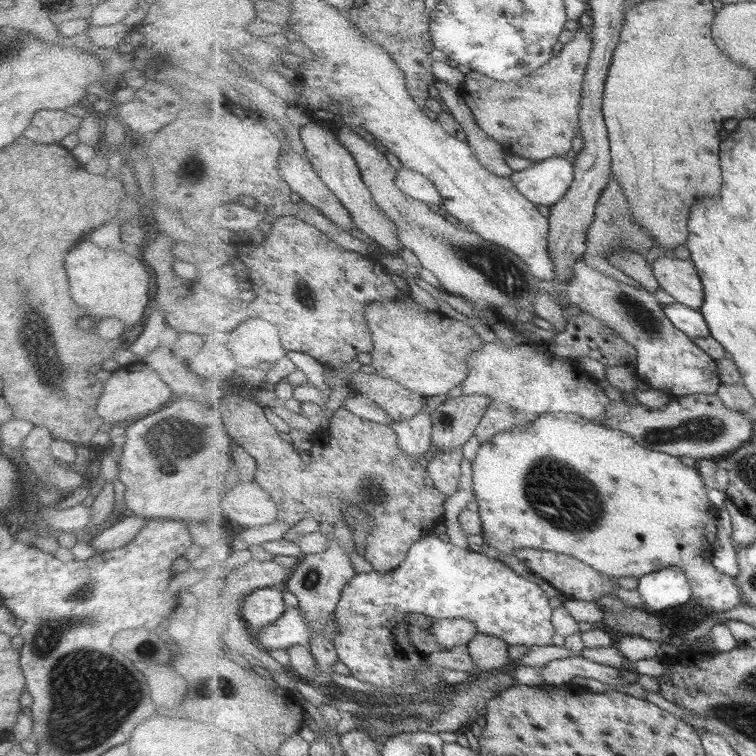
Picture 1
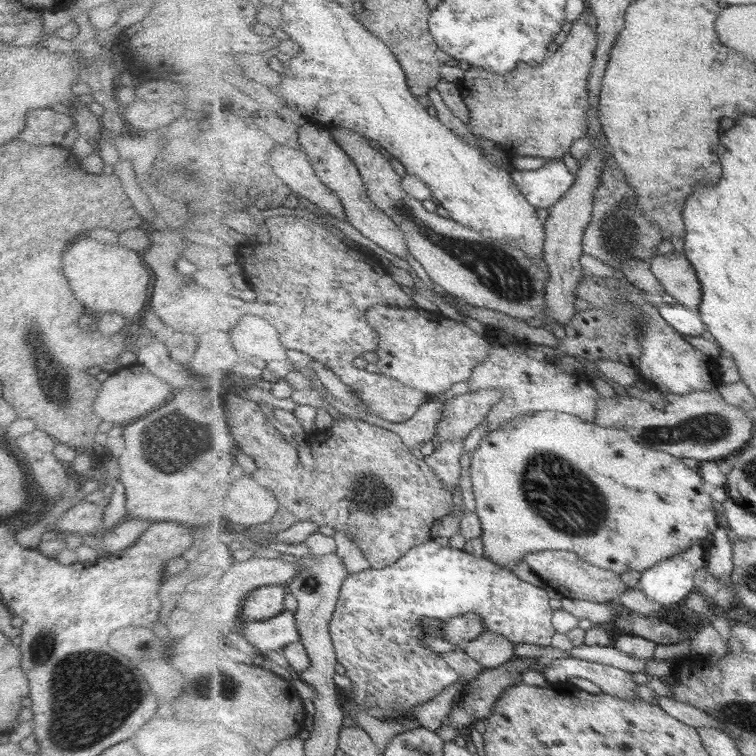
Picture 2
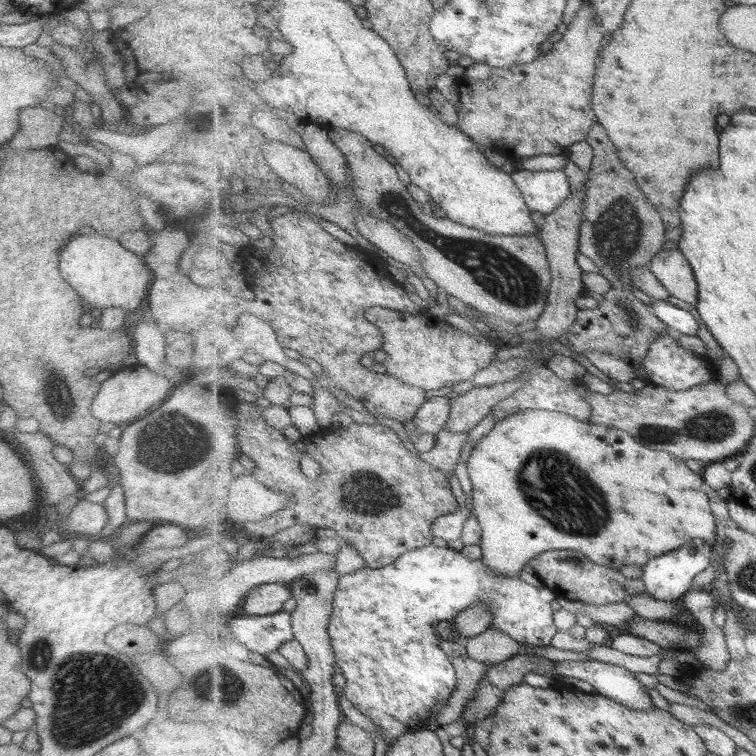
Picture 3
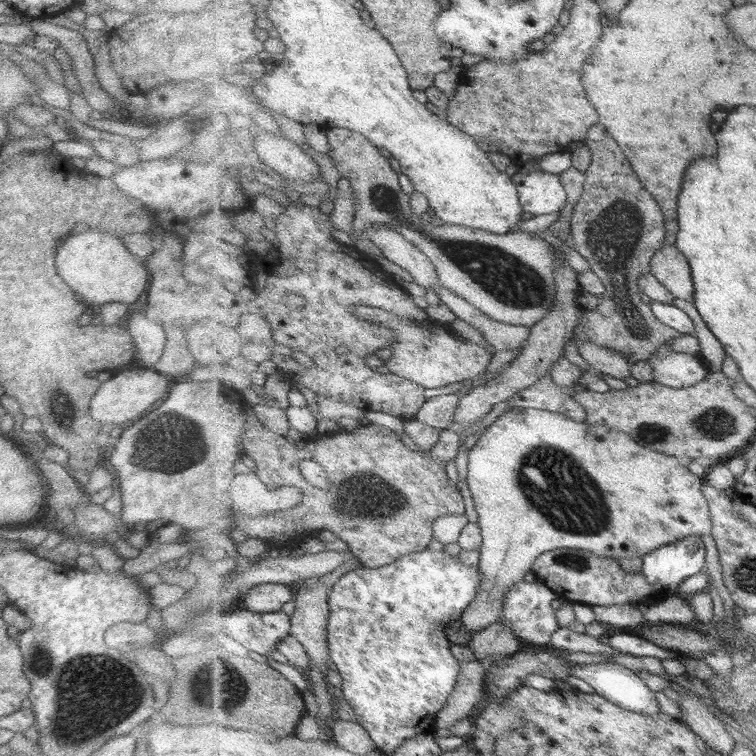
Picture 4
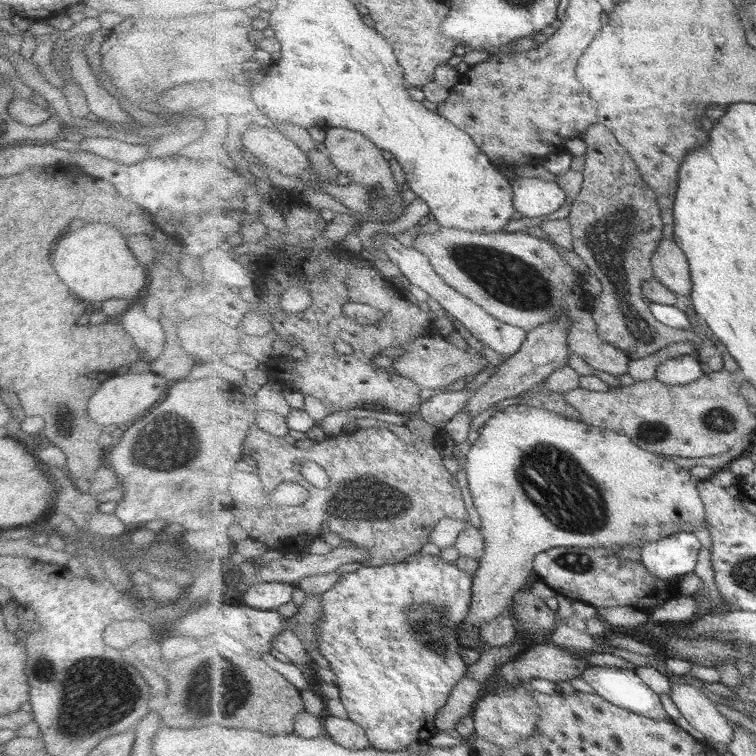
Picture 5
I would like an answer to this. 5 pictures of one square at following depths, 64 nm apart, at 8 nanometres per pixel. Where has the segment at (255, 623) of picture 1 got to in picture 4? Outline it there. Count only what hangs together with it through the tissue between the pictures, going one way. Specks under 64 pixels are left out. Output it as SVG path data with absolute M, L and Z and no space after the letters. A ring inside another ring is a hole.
M262 584L248 590L241 604L253 612L274 613L279 612L283 604L291 600L295 600L295 592L291 590L290 585Z

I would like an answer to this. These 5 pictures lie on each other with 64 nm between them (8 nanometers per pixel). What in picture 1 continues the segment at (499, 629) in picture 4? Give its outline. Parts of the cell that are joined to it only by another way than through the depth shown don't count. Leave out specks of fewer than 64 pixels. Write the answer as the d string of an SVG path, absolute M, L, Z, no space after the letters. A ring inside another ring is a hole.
M481 633L468 642L470 655L483 673L487 670L495 671L512 662L509 659L509 646L505 639Z

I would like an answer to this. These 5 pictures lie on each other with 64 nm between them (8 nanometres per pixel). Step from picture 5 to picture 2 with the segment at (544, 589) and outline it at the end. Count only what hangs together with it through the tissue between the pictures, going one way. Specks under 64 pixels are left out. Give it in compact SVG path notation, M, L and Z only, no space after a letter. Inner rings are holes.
M434 540L413 547L391 566L382 569L371 567L369 570L351 573L341 587L330 626L338 663L346 669L345 674L352 680L350 698L364 710L382 710L392 714L402 712L395 719L409 722L414 719L411 714L415 706L433 700L445 692L447 686L461 681L459 673L443 660L441 653L431 654L431 650L425 648L421 640L424 633L419 626L425 618L437 618L445 622L462 614L477 613L484 618L486 630L505 635L515 644L525 642L551 646L558 630L552 622L554 610L549 600L549 594L542 587L520 580L513 571L487 556L479 557L449 545L441 546Z

